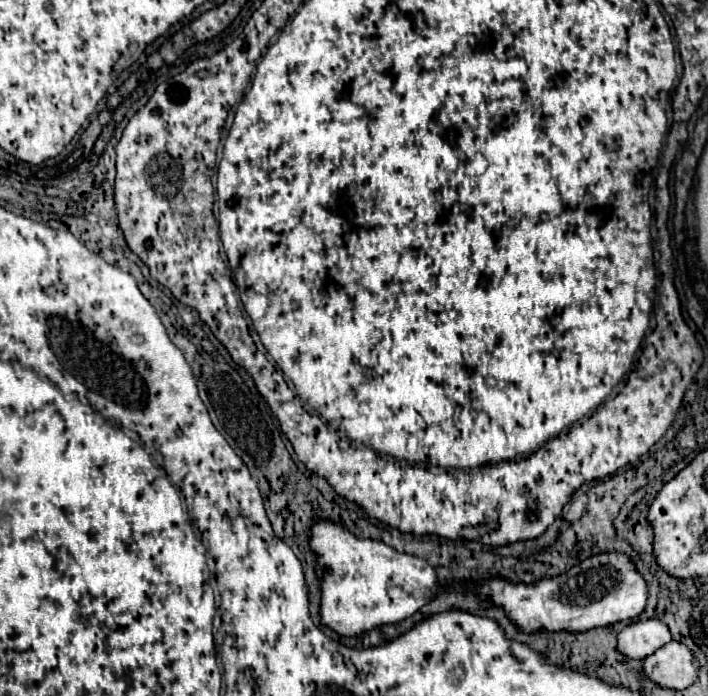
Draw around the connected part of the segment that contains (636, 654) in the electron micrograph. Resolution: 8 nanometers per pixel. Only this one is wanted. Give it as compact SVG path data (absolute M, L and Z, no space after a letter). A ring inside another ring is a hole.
M639 620L621 630L617 648L621 648L621 652L625 652L629 658L643 660L671 640L673 634L661 620Z

